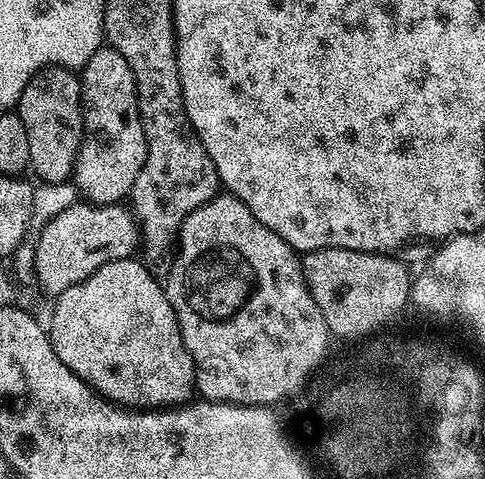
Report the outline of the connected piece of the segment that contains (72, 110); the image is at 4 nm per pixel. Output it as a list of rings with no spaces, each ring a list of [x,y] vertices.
[[[59,67],[43,69],[38,77],[24,88],[27,99],[21,100],[18,112],[22,123],[28,125],[31,168],[36,169],[41,182],[62,184],[73,176],[80,143],[84,139],[82,81],[73,70]]]

